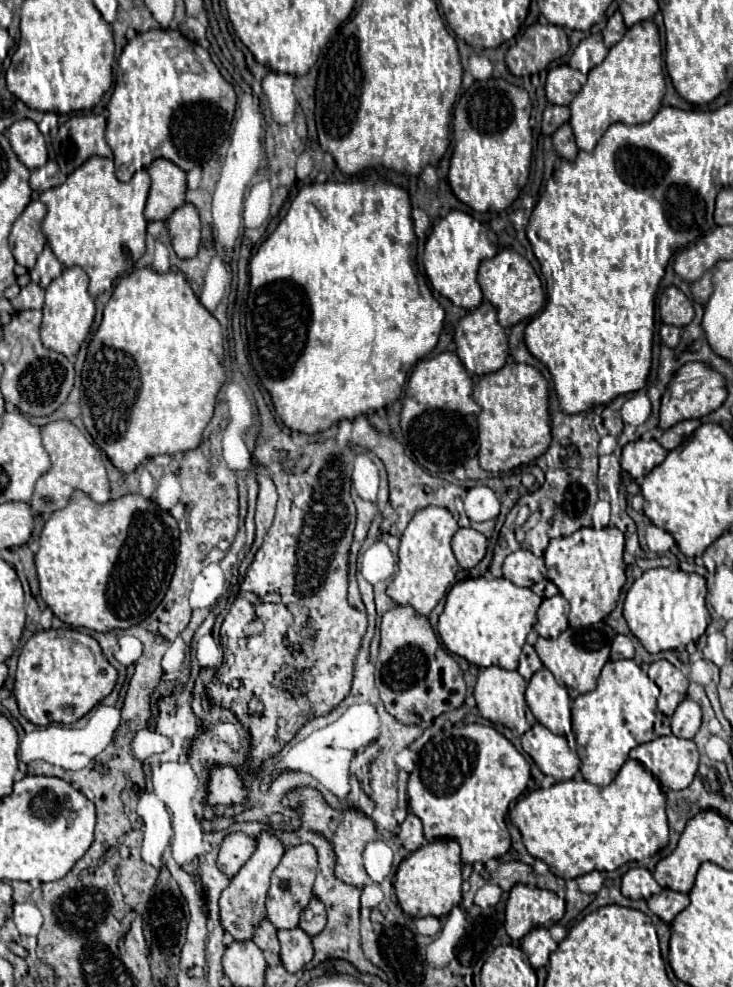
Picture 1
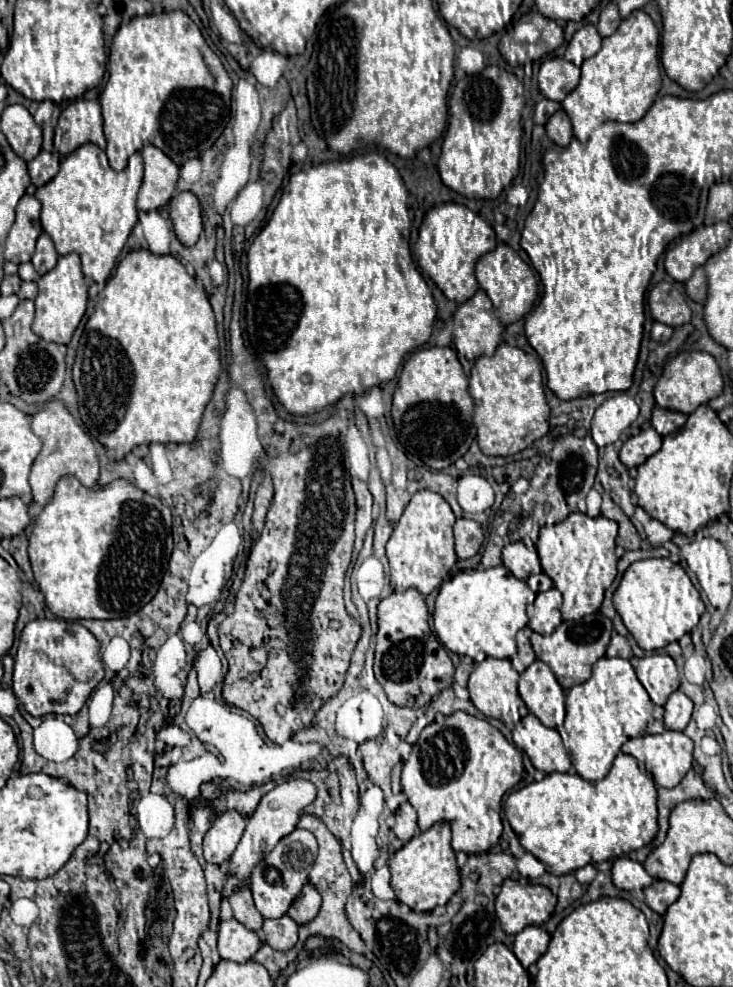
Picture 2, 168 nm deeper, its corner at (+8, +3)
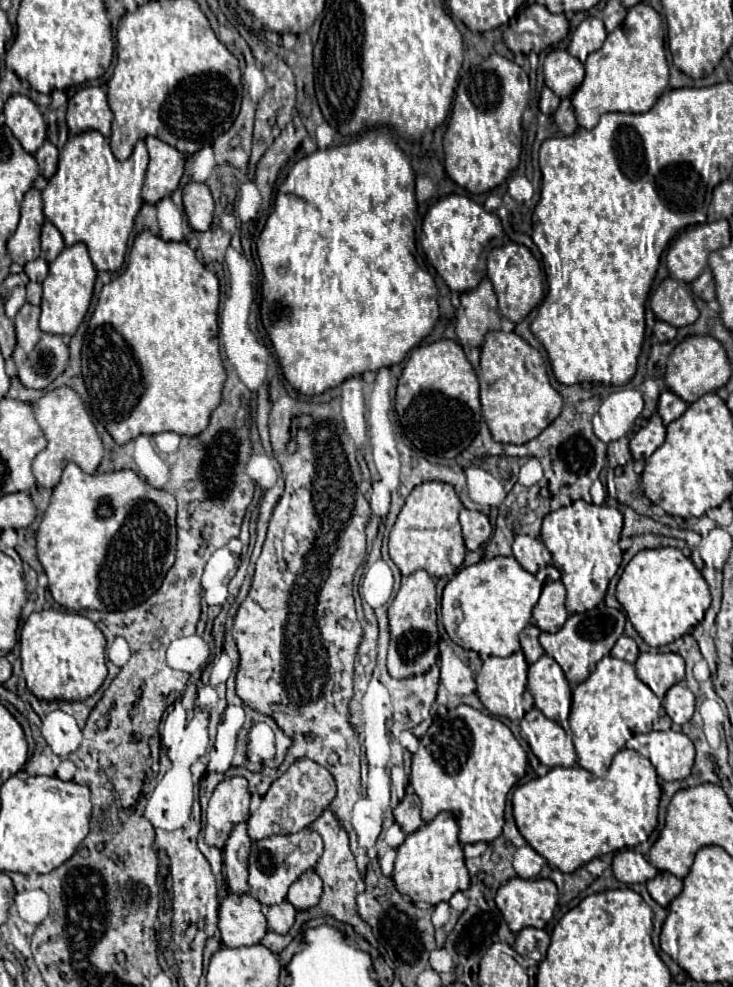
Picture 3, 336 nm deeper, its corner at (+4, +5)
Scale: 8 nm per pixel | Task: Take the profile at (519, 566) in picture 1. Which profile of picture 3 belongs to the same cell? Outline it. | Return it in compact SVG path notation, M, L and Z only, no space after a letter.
M518 535L512 543L512 553L514 559L528 571L528 573L538 573L550 563L550 551L544 547L540 539L528 537L528 535Z

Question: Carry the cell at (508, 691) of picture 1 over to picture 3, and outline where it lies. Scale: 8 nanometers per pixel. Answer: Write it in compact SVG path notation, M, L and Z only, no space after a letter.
M512 653L510 657L488 657L476 675L476 693L482 705L498 717L508 717L512 721L521 720L524 715L534 707L532 695L526 688L528 664L524 661L524 653Z

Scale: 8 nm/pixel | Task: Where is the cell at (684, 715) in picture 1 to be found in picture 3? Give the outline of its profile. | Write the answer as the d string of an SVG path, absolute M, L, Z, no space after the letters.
M672 685L662 701L666 713L670 715L670 719L676 723L676 725L684 725L692 719L692 713L694 713L694 695L692 691L686 687L686 685Z

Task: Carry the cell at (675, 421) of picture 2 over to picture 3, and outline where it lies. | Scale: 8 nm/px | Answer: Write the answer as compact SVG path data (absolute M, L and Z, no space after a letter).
M668 389L660 393L660 401L658 401L658 415L662 417L664 425L670 425L672 421L676 421L678 417L682 417L682 413L688 409L688 405L676 397L674 393L670 393Z

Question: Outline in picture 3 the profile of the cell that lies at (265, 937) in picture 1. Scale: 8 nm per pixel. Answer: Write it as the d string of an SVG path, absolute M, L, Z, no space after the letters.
M242 823L242 825L234 827L234 831L230 833L230 839L222 851L226 877L228 877L228 889L236 895L250 893L248 853L250 853L250 837L246 833L246 823Z

